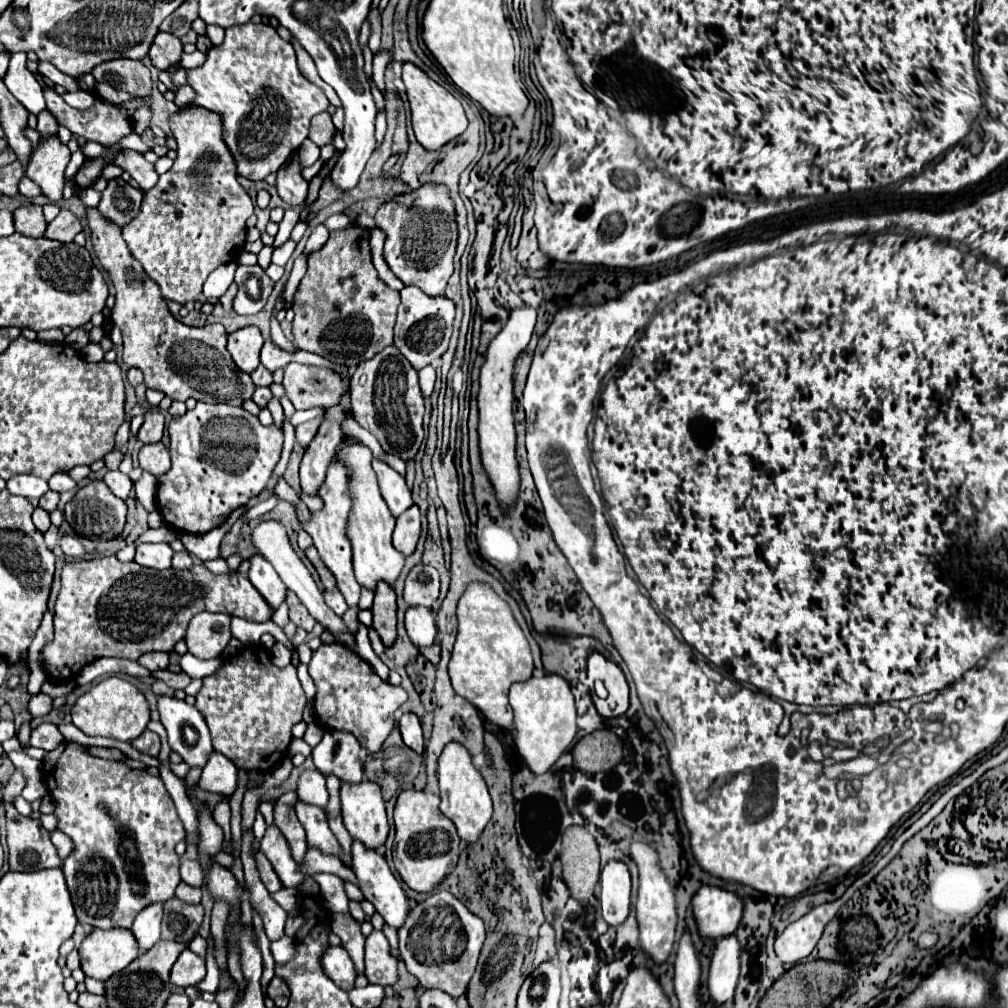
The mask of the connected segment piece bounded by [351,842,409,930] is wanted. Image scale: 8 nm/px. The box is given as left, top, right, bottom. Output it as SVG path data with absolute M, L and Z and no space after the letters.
M353 842L353 848L351 848L351 854L353 854L353 872L359 880L359 888L361 892L365 894L365 898L375 906L375 910L383 916L385 924L389 924L391 928L399 930L409 914L409 898L405 896L399 880L393 876L393 872L389 870L385 858L375 852L375 850L369 850L365 848L361 842Z

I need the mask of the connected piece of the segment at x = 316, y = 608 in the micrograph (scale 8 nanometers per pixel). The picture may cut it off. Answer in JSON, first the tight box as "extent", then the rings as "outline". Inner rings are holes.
{"extent":[253,520,355,650],"outline":[[[275,520],[261,522],[261,524],[253,530],[253,544],[255,544],[255,548],[261,552],[261,556],[267,558],[267,560],[271,562],[271,566],[277,570],[279,578],[283,580],[283,584],[285,584],[291,592],[295,592],[295,594],[299,596],[299,600],[307,606],[309,614],[311,614],[319,624],[323,624],[323,626],[335,636],[335,640],[337,640],[339,644],[343,644],[343,646],[347,646],[347,648],[353,650],[353,648],[355,648],[355,636],[347,630],[347,626],[343,624],[343,620],[341,620],[341,618],[339,618],[339,616],[325,604],[323,594],[319,592],[319,588],[317,588],[315,580],[311,578],[309,570],[307,570],[305,564],[299,560],[299,556],[293,552],[285,528],[283,528],[279,522],[275,522]]]}

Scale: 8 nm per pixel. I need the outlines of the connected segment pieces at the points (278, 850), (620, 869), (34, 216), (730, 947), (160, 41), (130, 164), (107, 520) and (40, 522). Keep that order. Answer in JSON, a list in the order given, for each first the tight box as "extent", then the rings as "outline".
[{"extent":[261,826,305,890],"outline":[[[275,826],[267,828],[267,832],[261,840],[261,850],[265,852],[265,856],[273,864],[273,870],[277,872],[283,888],[299,890],[299,886],[305,882],[305,876],[301,874],[297,862],[293,860],[285,836]]]},{"extent":[601,860,631,926],"outline":[[[611,860],[601,870],[601,910],[607,924],[617,926],[629,914],[631,876],[625,862]]]},{"extent":[13,204,45,238],"outline":[[[31,204],[31,206],[21,206],[13,212],[15,216],[15,228],[19,234],[31,236],[31,238],[39,238],[45,234],[45,218],[43,218],[43,210],[39,204]]]},{"extent":[709,936,741,1006],"outline":[[[735,936],[721,938],[715,946],[709,966],[709,998],[715,1006],[731,1002],[739,978],[741,946]]]},{"extent":[149,32,183,70],"outline":[[[159,32],[149,48],[149,58],[151,64],[159,70],[167,70],[169,66],[177,64],[181,60],[183,54],[183,44],[179,38],[175,38],[173,34],[167,32]]]},{"extent":[115,150,159,192],"outline":[[[121,150],[115,158],[115,164],[121,166],[125,172],[131,174],[131,178],[141,186],[143,192],[151,190],[157,184],[159,174],[155,172],[155,166],[149,164],[139,152],[133,150]]]},{"extent":[65,480,127,542],"outline":[[[91,480],[87,486],[79,488],[75,496],[65,504],[65,520],[75,530],[77,536],[93,540],[93,542],[107,542],[117,538],[123,532],[127,516],[127,506],[123,500],[119,500],[103,480]]]},{"extent":[33,508,51,532],"outline":[[[35,508],[35,512],[33,512],[33,522],[35,522],[35,526],[37,526],[39,532],[47,532],[49,526],[51,526],[49,514],[47,514],[45,510],[41,510],[41,508]]]}]

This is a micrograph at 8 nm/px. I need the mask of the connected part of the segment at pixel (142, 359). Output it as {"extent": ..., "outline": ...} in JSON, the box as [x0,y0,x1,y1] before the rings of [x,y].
{"extent":[87,208,255,406],"outline":[[[89,208],[87,216],[89,226],[93,228],[91,238],[95,254],[109,272],[117,292],[111,318],[123,332],[123,362],[143,372],[147,388],[161,390],[171,400],[185,402],[193,396],[201,402],[229,402],[231,406],[243,406],[245,400],[253,398],[255,384],[251,382],[251,376],[235,366],[225,348],[225,328],[221,324],[193,328],[175,320],[165,304],[165,298],[161,296],[159,286],[147,278],[143,266],[129,252],[125,240],[121,238],[121,230],[105,220],[97,208]]]}

